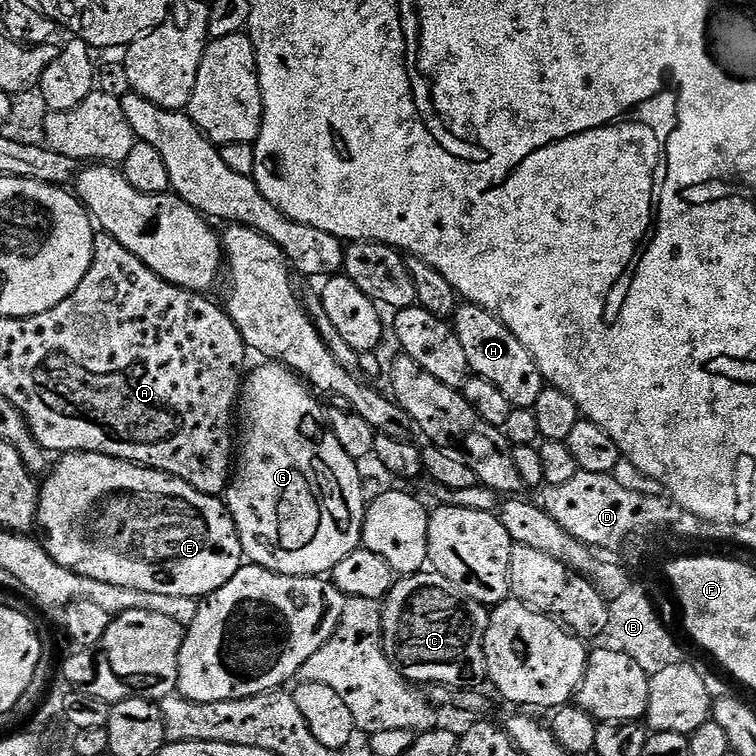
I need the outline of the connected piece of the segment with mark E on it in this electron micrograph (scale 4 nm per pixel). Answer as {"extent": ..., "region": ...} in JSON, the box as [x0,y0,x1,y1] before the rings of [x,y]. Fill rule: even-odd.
{"extent":[36,452,246,598],"region":[[[65,452],[57,460],[60,461],[57,464],[55,461],[51,465],[50,471],[43,477],[42,483],[39,485],[36,522],[45,550],[62,566],[74,570],[80,576],[98,578],[98,582],[106,582],[112,586],[130,586],[130,590],[147,590],[154,594],[178,594],[179,596],[207,598],[212,592],[226,586],[226,582],[230,582],[230,578],[234,578],[236,571],[245,563],[246,557],[242,550],[242,542],[238,538],[238,530],[221,497],[207,496],[194,490],[194,486],[182,482],[176,476],[167,476],[165,472],[156,472],[153,468],[132,464],[128,460],[119,460],[101,452]]]}

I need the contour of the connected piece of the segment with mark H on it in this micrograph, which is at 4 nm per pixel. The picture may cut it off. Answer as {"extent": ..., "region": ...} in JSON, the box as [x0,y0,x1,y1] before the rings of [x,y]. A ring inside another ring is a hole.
{"extent":[454,303,546,408],"region":[[[461,303],[456,309],[454,327],[458,338],[462,342],[462,350],[466,350],[469,369],[475,375],[486,378],[506,394],[506,398],[512,403],[513,408],[531,408],[538,402],[538,394],[546,386],[543,374],[538,370],[538,362],[510,334],[510,330],[494,314],[490,314],[482,306]]]}

